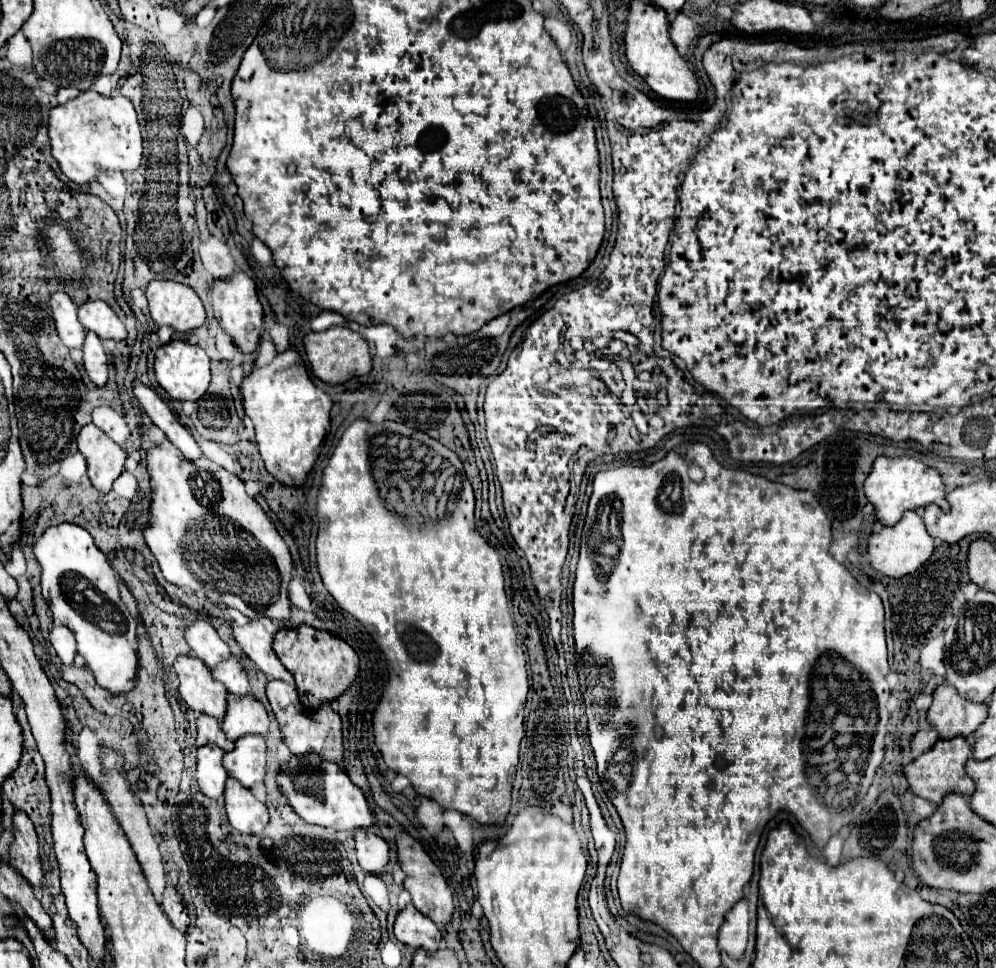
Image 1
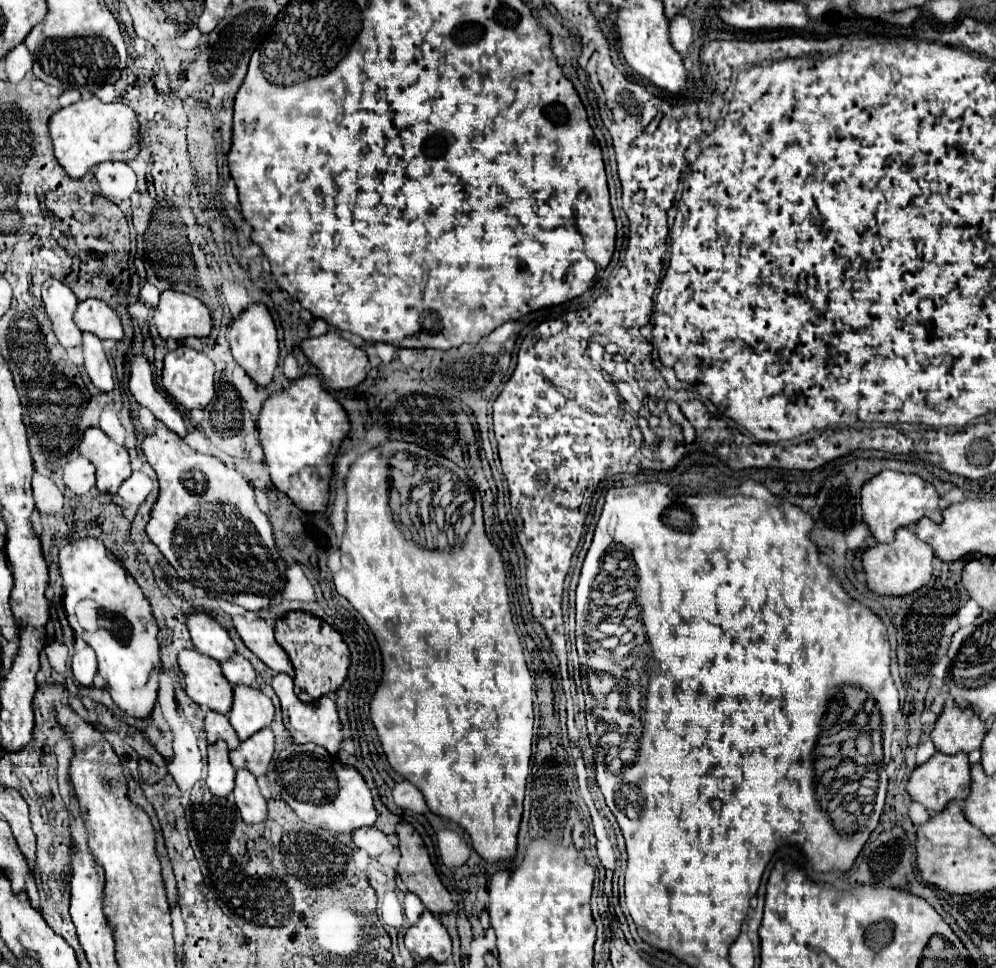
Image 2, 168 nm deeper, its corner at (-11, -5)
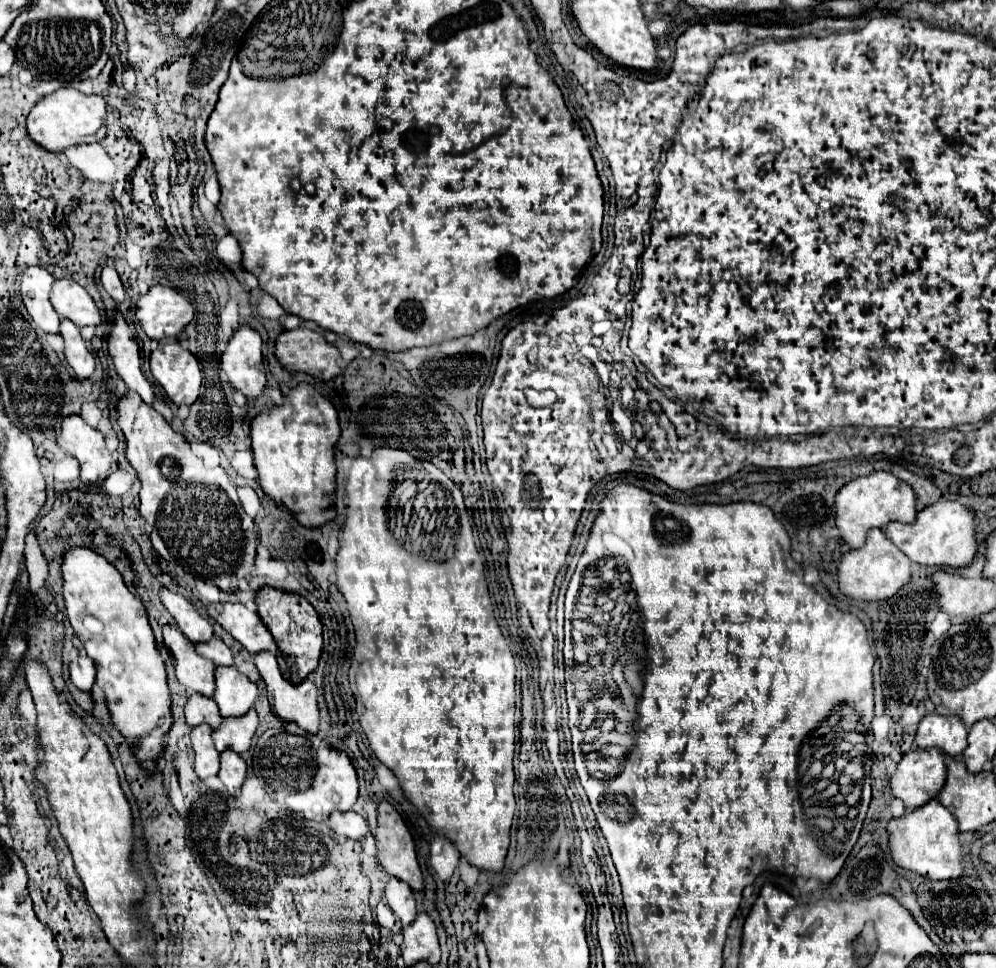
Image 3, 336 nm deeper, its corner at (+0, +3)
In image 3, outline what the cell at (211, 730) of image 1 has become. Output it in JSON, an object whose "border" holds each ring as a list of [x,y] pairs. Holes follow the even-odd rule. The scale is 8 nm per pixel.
{"border":[[[191,694],[187,704],[185,704],[185,716],[189,726],[199,726],[199,724],[209,724],[213,730],[217,730],[223,722],[217,704],[213,698],[205,698],[201,694]]]}

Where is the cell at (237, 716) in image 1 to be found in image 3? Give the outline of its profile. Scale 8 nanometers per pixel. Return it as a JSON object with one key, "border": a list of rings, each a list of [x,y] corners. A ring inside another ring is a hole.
{"border":[[[219,666],[215,670],[215,682],[217,688],[213,700],[217,702],[223,718],[239,718],[253,708],[257,700],[257,684],[237,668]]]}

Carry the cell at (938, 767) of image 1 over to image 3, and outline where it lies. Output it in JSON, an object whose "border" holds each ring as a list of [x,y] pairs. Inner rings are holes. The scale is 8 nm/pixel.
{"border":[[[917,748],[903,754],[891,776],[893,796],[903,800],[907,810],[935,800],[947,782],[945,758],[939,748]]]}

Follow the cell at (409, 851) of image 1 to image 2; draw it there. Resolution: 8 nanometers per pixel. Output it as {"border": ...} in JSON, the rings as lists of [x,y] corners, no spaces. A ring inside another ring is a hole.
{"border":[[[398,822],[398,824],[396,824],[396,834],[398,834],[398,838],[400,838],[400,846],[398,846],[398,848],[400,848],[400,854],[402,854],[402,858],[400,858],[400,862],[398,862],[398,876],[402,878],[406,890],[412,892],[412,894],[416,894],[416,896],[422,900],[422,904],[424,904],[434,916],[440,916],[440,914],[444,914],[444,912],[450,912],[450,910],[454,908],[454,902],[452,902],[452,898],[450,898],[450,892],[444,888],[444,884],[442,884],[440,878],[438,878],[438,874],[436,874],[436,870],[434,870],[434,866],[432,866],[432,862],[430,862],[430,854],[428,854],[428,850],[426,850],[426,846],[424,846],[420,834],[418,834],[408,822]]]}

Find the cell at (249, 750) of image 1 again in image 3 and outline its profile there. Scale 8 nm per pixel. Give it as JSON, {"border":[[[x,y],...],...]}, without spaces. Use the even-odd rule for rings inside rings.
{"border":[[[255,710],[245,714],[245,718],[223,720],[219,730],[213,732],[215,748],[219,752],[225,752],[225,750],[235,750],[237,754],[247,752],[251,748],[257,724],[259,724],[259,720],[257,720],[257,712]]]}

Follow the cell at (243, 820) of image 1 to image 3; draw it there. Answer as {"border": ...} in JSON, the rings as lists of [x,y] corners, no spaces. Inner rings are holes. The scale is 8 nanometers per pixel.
{"border":[[[233,750],[221,752],[219,778],[225,784],[225,788],[229,790],[229,794],[233,798],[237,798],[241,792],[243,780],[245,780],[245,760],[241,756],[237,756]]]}

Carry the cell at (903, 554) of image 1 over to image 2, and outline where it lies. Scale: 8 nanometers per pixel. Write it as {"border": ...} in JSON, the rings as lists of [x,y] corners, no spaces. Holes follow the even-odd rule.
{"border":[[[910,528],[896,530],[890,544],[876,544],[862,556],[862,570],[866,574],[866,586],[878,596],[906,596],[930,582],[932,576],[932,548],[918,540]]]}

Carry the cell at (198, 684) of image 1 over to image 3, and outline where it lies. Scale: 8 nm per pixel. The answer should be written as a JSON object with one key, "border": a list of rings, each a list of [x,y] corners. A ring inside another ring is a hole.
{"border":[[[165,626],[163,638],[165,638],[165,648],[175,658],[179,684],[191,692],[211,698],[215,692],[215,664],[199,656],[195,644],[189,642],[177,628]]]}

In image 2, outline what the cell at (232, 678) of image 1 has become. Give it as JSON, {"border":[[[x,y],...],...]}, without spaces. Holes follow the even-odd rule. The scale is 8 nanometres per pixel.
{"border":[[[234,654],[230,660],[222,662],[222,672],[228,678],[228,682],[232,682],[232,684],[242,682],[242,684],[250,686],[256,680],[252,664],[246,658],[242,658],[240,654]]]}

